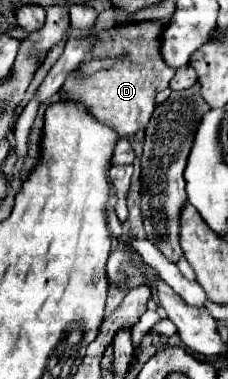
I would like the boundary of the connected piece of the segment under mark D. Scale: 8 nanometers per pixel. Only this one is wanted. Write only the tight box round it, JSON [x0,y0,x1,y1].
[62,18,174,138]

